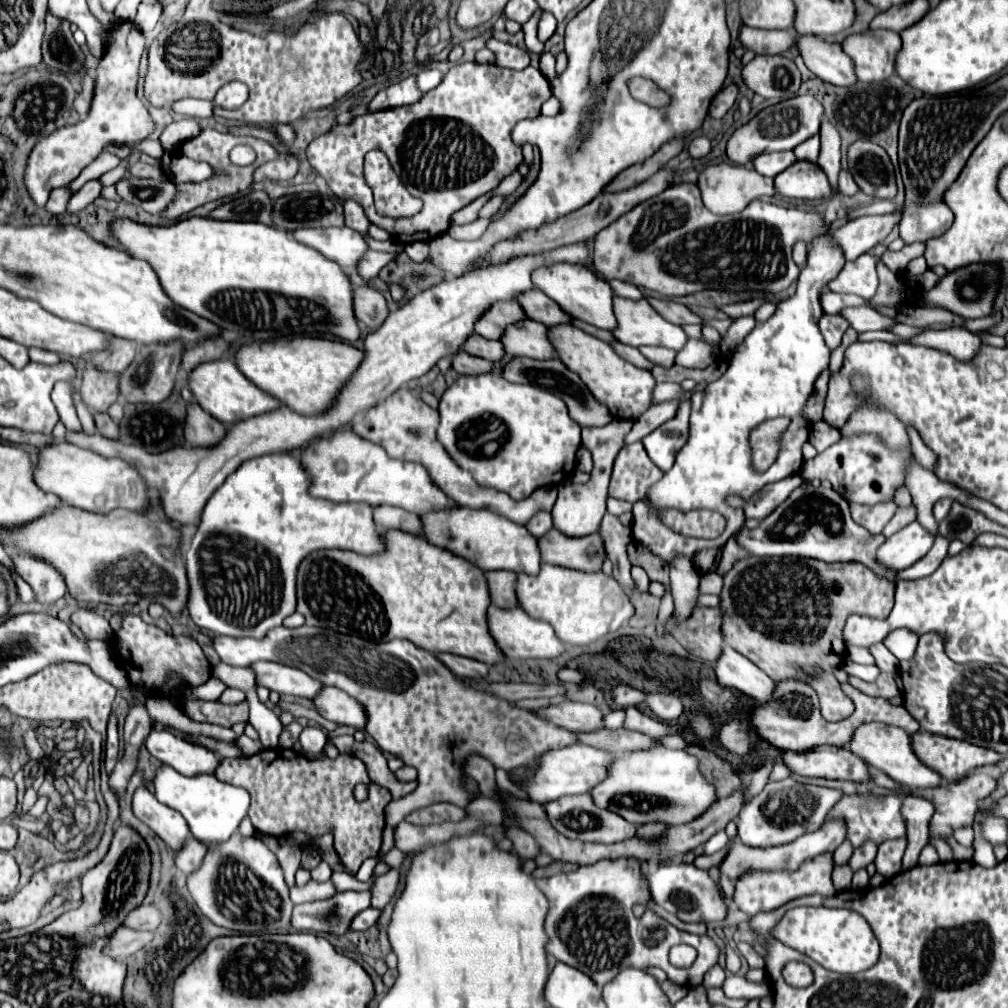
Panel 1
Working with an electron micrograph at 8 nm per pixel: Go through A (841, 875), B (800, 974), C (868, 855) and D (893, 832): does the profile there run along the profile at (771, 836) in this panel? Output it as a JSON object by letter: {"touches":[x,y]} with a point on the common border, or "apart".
{"A":"apart","B":"apart","C":"apart","D":{"touches":[836,804]}}

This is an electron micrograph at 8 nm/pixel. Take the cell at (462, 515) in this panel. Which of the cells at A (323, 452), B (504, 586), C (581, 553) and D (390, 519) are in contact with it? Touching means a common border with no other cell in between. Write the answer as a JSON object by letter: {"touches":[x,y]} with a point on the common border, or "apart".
{"A":{"touches":[438,510]},"B":{"touches":[501,569]},"C":{"touches":[538,549]},"D":{"touches":[421,524]}}

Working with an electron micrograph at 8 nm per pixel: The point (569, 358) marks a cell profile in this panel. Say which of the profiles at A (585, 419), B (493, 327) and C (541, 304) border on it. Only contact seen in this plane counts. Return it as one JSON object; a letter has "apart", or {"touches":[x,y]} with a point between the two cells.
{"A":{"touches":[585,386]},"B":"apart","C":{"touches":[559,324]}}

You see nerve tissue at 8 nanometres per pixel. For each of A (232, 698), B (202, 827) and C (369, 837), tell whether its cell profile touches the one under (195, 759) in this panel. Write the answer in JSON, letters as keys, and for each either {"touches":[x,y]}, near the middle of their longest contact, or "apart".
{"A":"apart","B":{"touches":[184,774]},"C":{"touches":[218,766]}}

